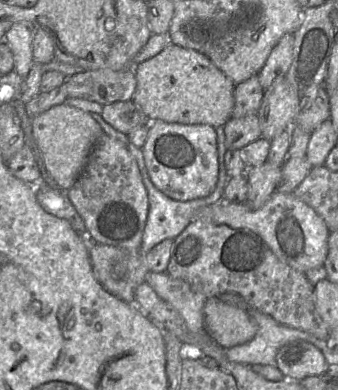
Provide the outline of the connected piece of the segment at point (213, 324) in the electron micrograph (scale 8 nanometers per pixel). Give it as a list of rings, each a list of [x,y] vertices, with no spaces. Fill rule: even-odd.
[[[210,298],[204,306],[206,331],[225,349],[251,341],[257,333],[257,324],[241,308]]]

